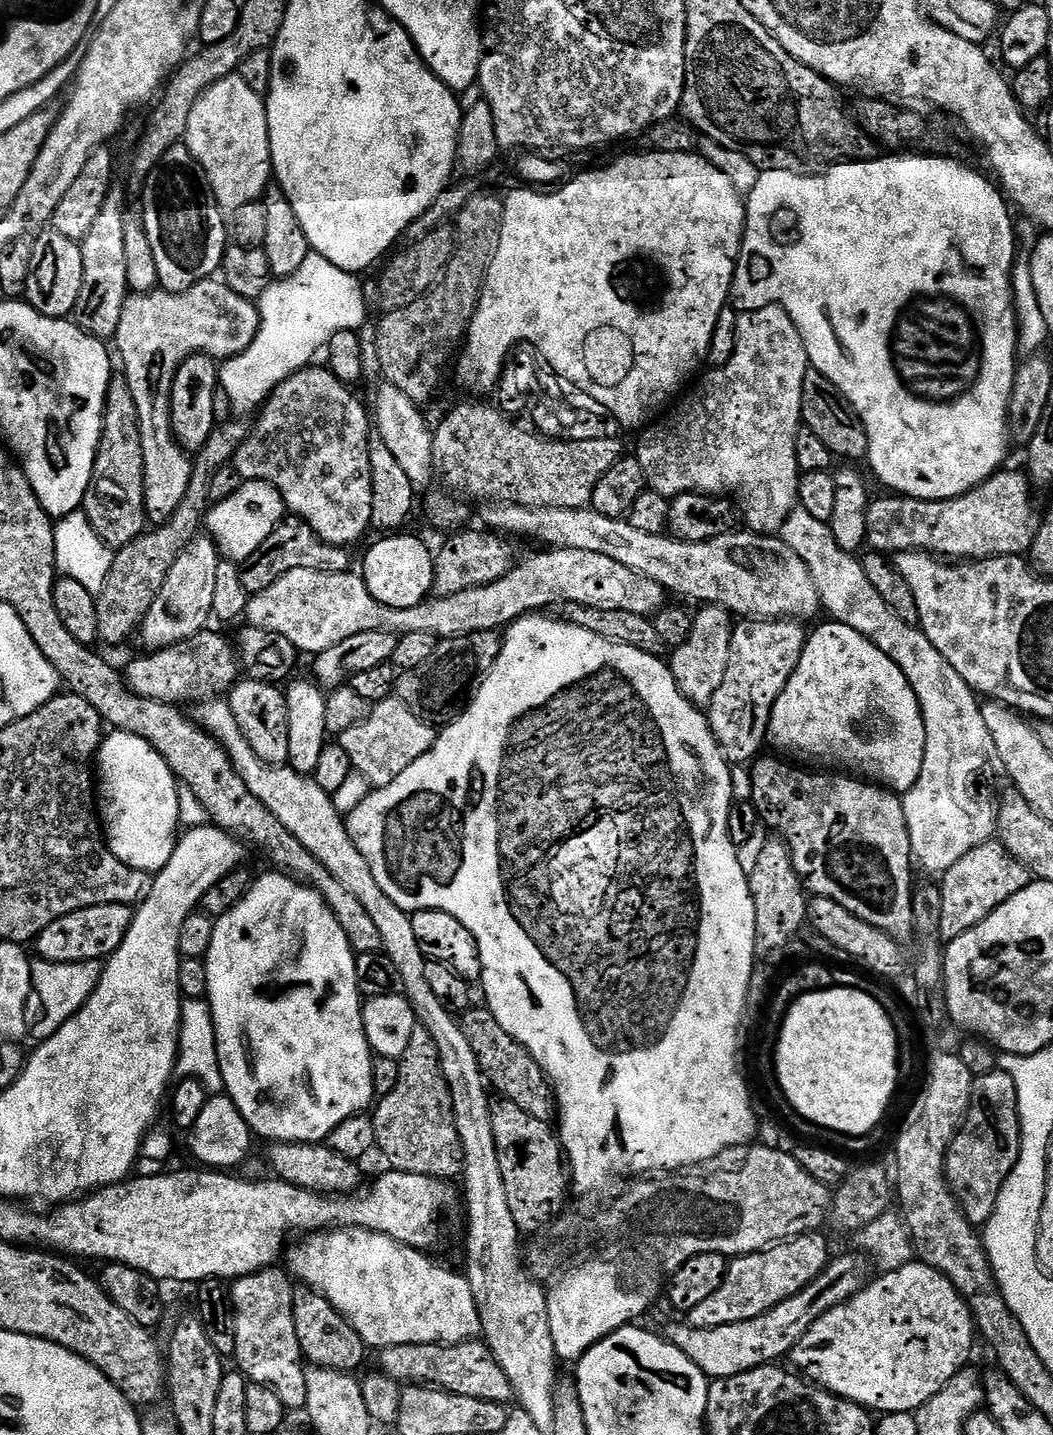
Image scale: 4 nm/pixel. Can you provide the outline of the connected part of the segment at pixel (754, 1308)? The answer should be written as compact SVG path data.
M819 1231L806 1232L794 1240L765 1248L763 1252L735 1257L729 1263L722 1286L718 1286L710 1298L694 1306L694 1310L686 1314L686 1322L692 1328L713 1328L753 1320L803 1291L823 1275L830 1263L828 1240L820 1235L824 1234Z

